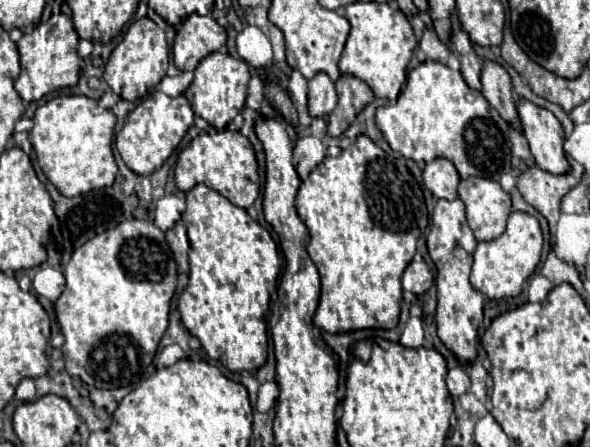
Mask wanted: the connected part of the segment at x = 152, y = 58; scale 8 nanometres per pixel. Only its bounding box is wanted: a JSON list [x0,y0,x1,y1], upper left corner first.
[103,17,169,101]

